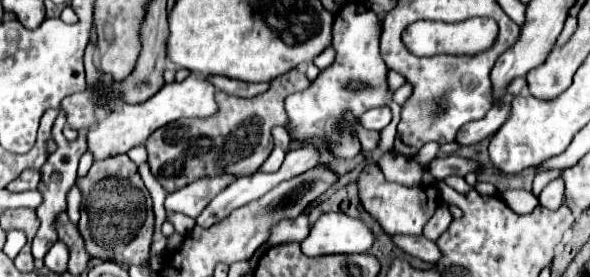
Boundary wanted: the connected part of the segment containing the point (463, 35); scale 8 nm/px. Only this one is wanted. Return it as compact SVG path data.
M469 18L465 22L457 24L445 24L445 22L413 22L403 32L403 42L408 50L416 56L433 56L438 54L451 54L451 56L475 56L485 50L489 50L497 42L497 22L491 18Z

